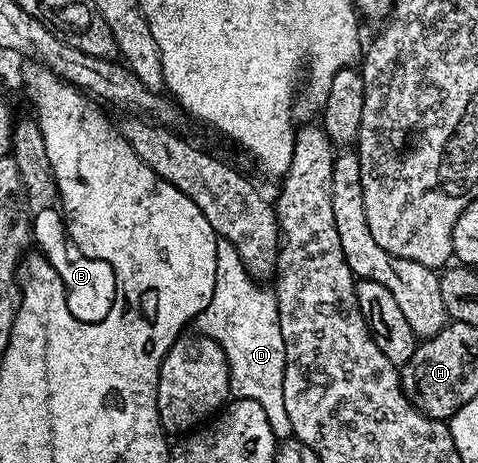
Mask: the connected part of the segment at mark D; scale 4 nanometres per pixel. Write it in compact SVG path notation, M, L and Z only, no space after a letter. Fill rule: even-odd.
M219 239L216 246L216 286L212 302L196 321L201 335L215 340L224 350L230 367L230 391L239 400L260 402L268 414L275 441L291 439L292 422L288 422L288 409L284 406L284 338L280 334L278 298L273 291L261 288L251 276L232 242Z

